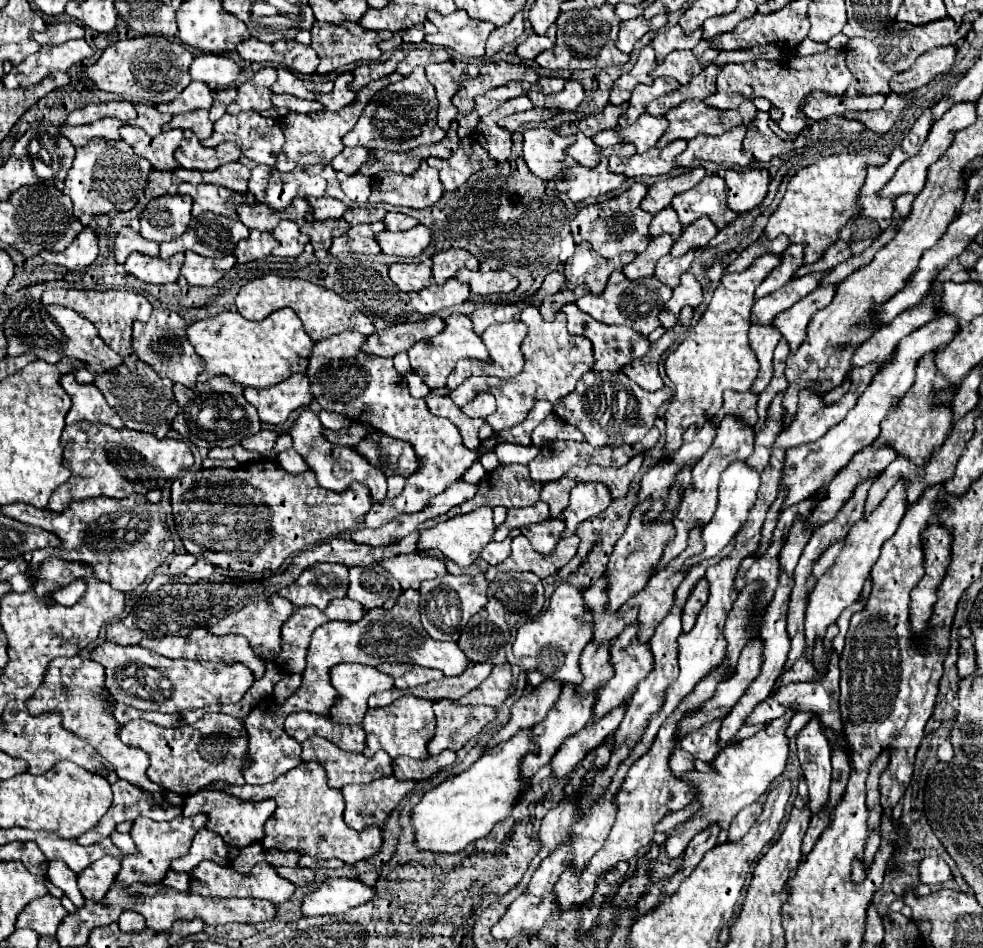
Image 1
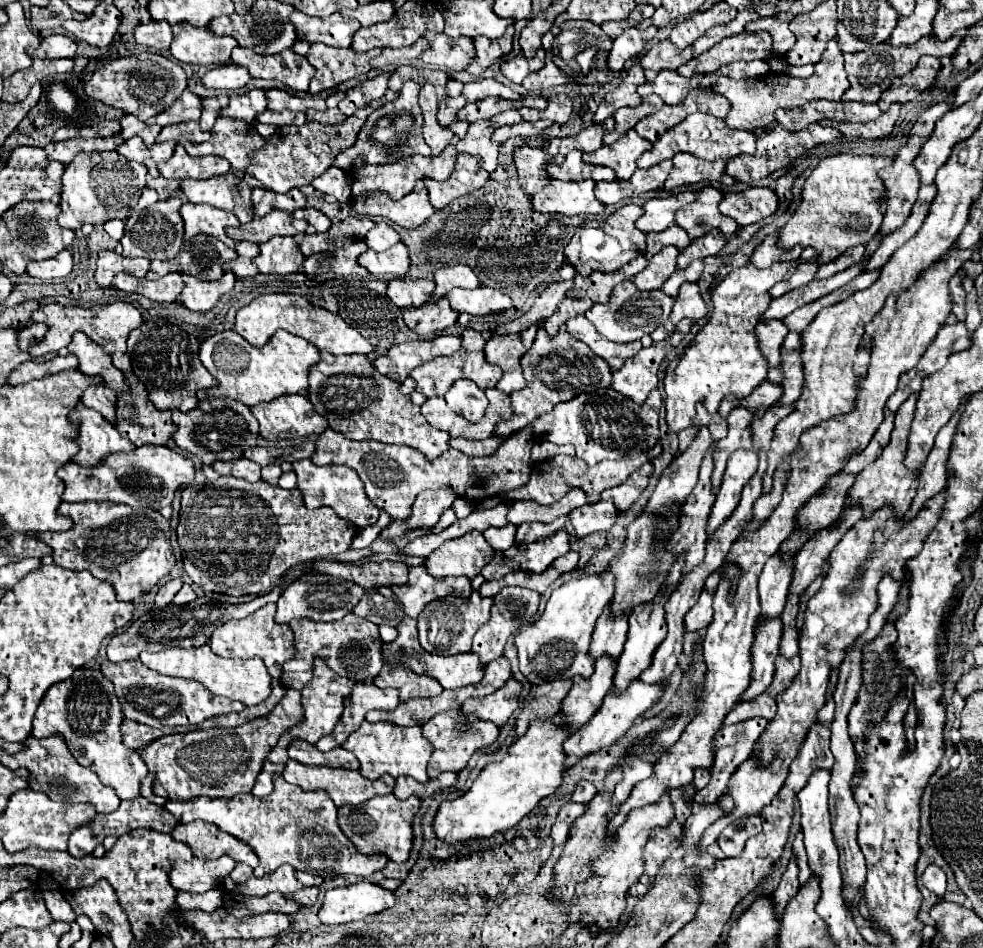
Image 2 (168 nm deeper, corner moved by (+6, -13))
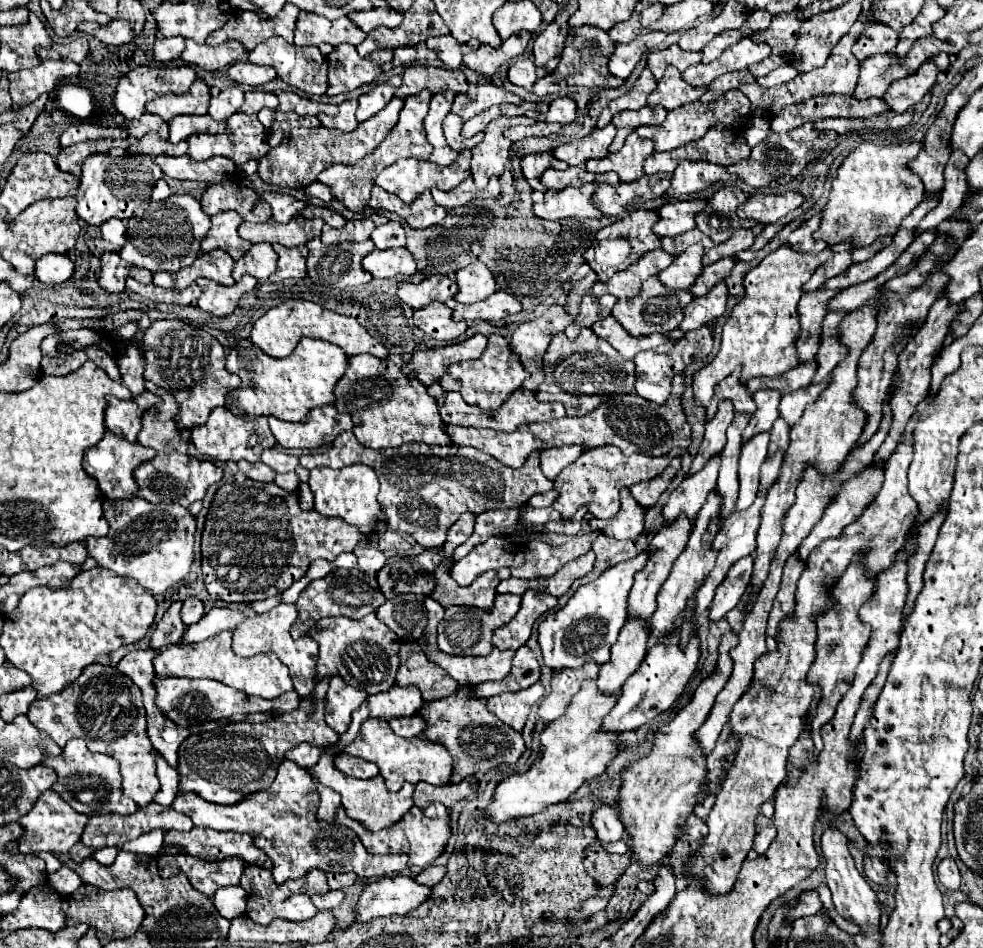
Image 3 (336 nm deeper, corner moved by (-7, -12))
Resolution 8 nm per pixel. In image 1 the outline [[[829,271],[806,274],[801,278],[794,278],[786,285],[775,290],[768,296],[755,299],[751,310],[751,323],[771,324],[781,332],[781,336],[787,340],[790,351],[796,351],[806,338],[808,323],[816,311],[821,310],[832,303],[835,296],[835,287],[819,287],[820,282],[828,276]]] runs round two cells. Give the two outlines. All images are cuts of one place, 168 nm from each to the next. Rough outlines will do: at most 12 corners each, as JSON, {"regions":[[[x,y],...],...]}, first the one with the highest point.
{"regions":[[[829,271],[794,278],[755,299],[751,323],[773,323],[818,289]],[[818,287],[773,327],[790,351],[803,344],[812,315],[831,304],[835,287]]]}

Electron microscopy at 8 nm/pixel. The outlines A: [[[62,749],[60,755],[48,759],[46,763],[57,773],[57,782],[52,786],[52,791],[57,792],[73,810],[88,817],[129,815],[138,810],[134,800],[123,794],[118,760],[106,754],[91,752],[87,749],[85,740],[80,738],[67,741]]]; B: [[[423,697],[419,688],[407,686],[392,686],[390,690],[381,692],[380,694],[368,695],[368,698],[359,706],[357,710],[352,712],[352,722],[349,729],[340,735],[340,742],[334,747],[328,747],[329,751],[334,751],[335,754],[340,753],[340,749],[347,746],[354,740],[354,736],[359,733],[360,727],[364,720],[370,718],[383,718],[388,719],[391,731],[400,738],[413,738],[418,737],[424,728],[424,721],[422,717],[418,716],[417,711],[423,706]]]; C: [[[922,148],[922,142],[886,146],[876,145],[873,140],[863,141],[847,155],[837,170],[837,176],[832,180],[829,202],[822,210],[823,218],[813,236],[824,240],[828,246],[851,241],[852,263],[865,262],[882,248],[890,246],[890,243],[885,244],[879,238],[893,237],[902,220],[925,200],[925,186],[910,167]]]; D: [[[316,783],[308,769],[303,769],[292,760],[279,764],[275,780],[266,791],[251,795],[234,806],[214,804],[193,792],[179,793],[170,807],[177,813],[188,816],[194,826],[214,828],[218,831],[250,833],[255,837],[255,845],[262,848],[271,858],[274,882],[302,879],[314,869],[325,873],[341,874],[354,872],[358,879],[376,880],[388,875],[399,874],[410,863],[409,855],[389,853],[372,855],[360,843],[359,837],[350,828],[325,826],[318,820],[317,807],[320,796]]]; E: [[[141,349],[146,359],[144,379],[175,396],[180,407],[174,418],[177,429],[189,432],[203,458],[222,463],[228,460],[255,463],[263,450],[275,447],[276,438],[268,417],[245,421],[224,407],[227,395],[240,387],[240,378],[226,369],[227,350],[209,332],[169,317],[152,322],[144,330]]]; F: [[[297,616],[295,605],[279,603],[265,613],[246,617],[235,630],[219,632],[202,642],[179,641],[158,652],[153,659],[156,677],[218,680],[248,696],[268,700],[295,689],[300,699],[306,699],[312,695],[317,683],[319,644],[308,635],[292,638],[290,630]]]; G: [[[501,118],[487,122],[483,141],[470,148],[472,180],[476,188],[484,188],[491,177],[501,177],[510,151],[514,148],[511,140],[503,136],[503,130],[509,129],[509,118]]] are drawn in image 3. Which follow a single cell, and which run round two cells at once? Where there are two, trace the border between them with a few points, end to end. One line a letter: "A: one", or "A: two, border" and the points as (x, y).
A: one
B: two, border (416, 713), (402, 717), (388, 720)
C: two, border (878, 239), (866, 246), (852, 247)
D: one
E: two, border (223, 407), (217, 406), (209, 414), (203, 425), (193, 426), (188, 431)
F: two, border (232, 631), (231, 648), (236, 653), (245, 657), (272, 653), (287, 669), (294, 688)
G: one

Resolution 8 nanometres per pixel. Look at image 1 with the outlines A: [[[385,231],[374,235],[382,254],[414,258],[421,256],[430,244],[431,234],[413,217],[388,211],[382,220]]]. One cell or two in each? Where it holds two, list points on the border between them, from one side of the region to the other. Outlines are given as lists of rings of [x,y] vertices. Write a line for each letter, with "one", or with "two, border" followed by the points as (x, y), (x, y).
A: two, border (418, 222), (410, 229), (385, 231)

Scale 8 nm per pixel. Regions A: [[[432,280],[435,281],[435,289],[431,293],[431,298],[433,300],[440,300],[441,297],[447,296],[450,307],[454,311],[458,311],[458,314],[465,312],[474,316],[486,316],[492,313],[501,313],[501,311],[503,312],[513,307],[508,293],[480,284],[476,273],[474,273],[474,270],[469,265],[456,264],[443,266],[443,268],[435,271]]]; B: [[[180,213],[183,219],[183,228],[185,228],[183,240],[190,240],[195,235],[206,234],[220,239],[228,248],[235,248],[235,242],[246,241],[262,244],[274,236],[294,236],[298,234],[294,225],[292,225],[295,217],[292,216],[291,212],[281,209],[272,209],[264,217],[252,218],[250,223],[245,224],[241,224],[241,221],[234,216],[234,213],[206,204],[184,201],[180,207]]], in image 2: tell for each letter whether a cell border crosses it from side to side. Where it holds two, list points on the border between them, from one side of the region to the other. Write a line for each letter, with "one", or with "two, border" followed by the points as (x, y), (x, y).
A: two, border (480, 284), (473, 288), (454, 287), (447, 295)
B: two, border (241, 224), (229, 226), (225, 230), (235, 241)

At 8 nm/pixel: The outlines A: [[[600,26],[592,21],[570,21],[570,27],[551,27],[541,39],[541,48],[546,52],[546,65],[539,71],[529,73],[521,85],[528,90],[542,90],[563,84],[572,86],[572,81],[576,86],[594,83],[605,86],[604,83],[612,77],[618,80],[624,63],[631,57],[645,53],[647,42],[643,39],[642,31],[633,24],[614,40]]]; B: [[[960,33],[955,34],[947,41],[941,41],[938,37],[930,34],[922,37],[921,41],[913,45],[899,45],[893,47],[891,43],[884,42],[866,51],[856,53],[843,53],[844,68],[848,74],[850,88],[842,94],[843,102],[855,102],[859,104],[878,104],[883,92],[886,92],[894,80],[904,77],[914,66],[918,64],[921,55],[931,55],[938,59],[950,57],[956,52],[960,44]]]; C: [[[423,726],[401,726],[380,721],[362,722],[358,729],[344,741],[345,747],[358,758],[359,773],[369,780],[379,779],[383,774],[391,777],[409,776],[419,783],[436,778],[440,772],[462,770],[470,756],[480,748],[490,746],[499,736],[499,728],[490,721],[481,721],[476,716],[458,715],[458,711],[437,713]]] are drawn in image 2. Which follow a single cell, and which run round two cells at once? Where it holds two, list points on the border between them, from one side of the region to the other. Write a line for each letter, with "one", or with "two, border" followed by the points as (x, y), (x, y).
A: two, border (613, 40), (606, 61), (607, 66), (611, 70), (619, 72)
B: one
C: two, border (422, 726), (421, 732), (432, 746), (430, 760), (426, 766), (428, 778)

